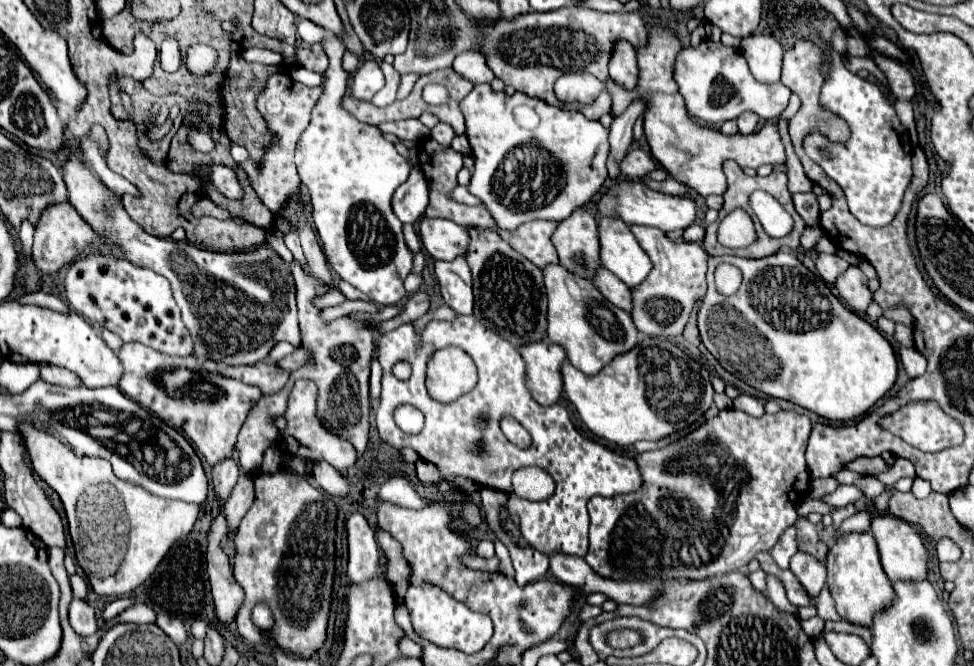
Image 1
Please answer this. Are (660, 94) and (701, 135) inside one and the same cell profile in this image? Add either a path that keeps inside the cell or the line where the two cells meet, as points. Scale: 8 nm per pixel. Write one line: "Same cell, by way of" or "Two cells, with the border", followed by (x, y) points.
Same cell, by way of (665, 106)

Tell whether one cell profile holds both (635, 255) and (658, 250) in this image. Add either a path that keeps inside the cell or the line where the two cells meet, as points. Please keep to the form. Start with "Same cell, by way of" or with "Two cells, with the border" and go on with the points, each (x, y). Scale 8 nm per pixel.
Two cells, with the border (630, 229), (636, 236), (641, 248), (648, 252), (649, 258), (653, 263), (651, 273), (643, 282)

